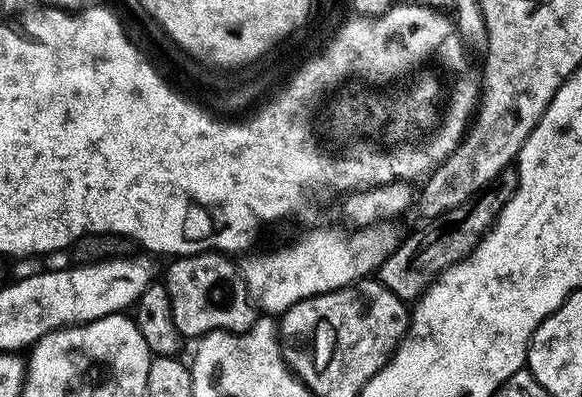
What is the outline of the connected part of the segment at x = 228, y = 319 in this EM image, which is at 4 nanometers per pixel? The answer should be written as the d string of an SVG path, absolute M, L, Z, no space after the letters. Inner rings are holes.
M203 253L183 255L171 262L174 264L167 269L164 282L170 294L172 317L179 335L201 337L210 330L239 333L249 330L255 323L256 304L242 280L239 264L230 259L233 258L222 253Z

